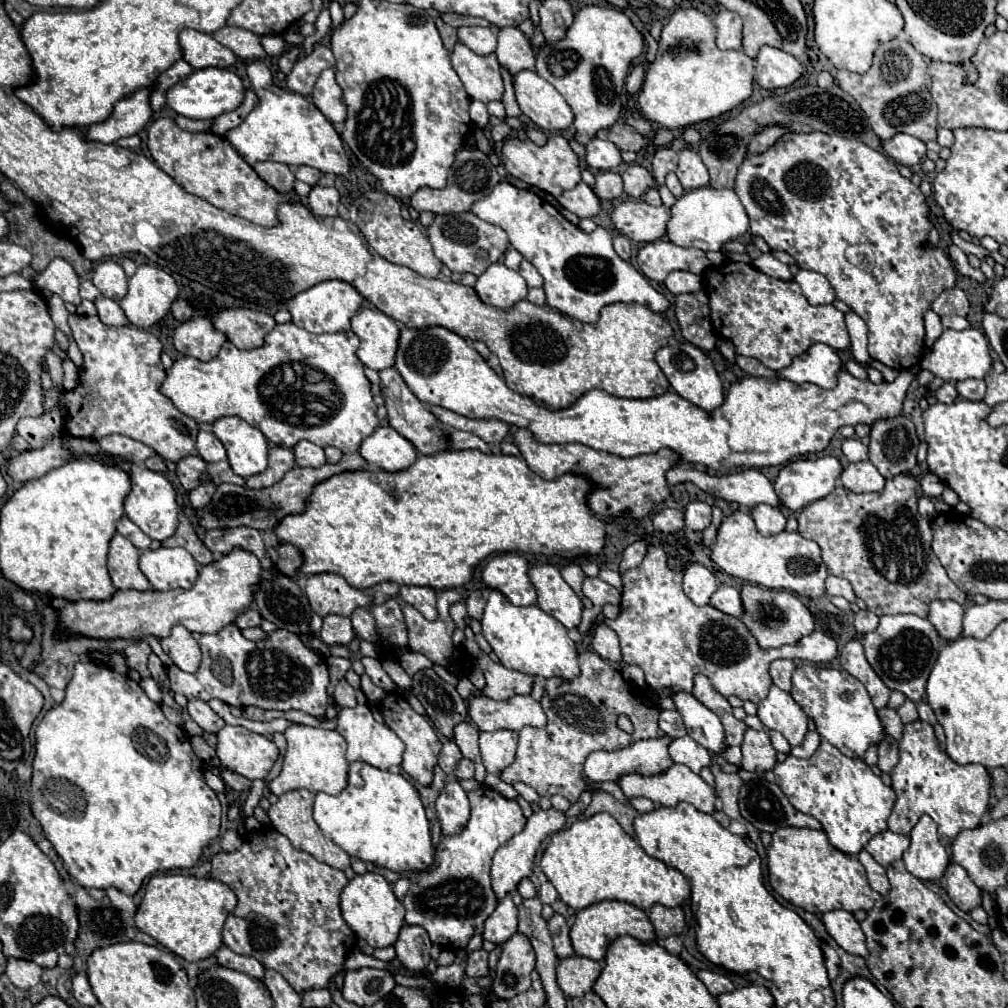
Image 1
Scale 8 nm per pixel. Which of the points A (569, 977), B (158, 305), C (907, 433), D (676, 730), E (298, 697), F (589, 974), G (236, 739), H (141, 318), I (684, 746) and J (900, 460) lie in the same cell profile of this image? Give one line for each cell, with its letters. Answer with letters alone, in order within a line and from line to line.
A F
B H
C J
D
E
G
I

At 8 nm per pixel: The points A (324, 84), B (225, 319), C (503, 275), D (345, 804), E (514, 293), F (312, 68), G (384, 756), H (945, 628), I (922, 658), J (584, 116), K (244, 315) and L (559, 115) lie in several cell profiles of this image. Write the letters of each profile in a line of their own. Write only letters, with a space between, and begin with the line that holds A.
A
B K
C E
D
F
G
H
I
J
L

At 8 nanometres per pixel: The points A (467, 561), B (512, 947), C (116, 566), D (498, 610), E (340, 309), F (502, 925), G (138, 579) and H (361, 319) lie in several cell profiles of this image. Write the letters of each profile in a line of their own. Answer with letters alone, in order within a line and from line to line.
A
B
C G
D
E
F
H

